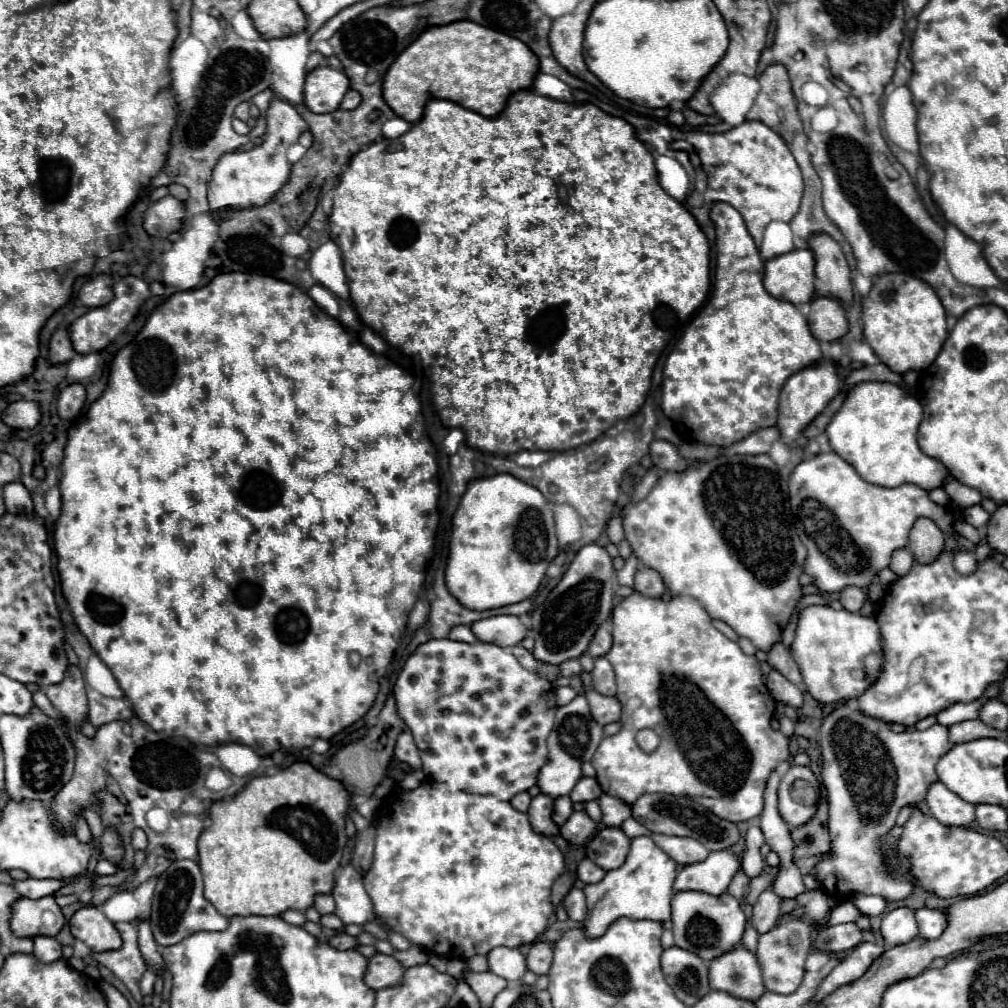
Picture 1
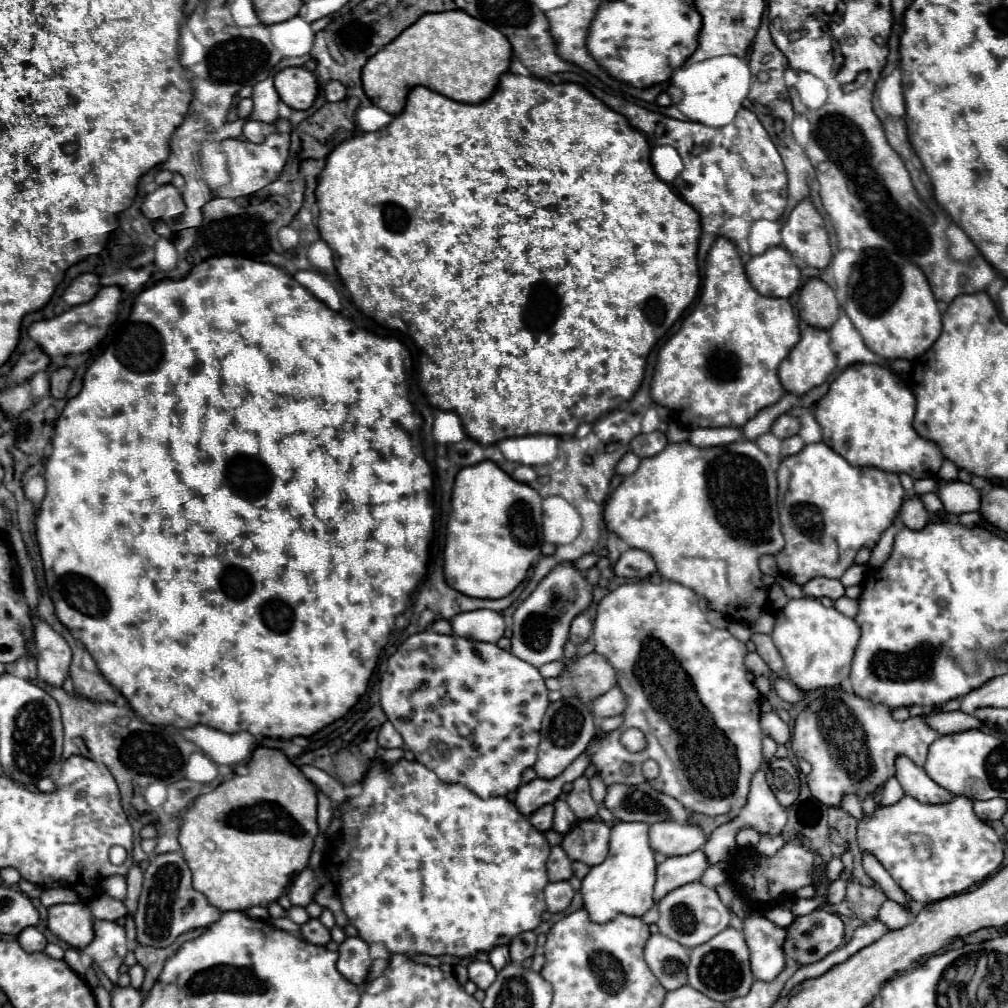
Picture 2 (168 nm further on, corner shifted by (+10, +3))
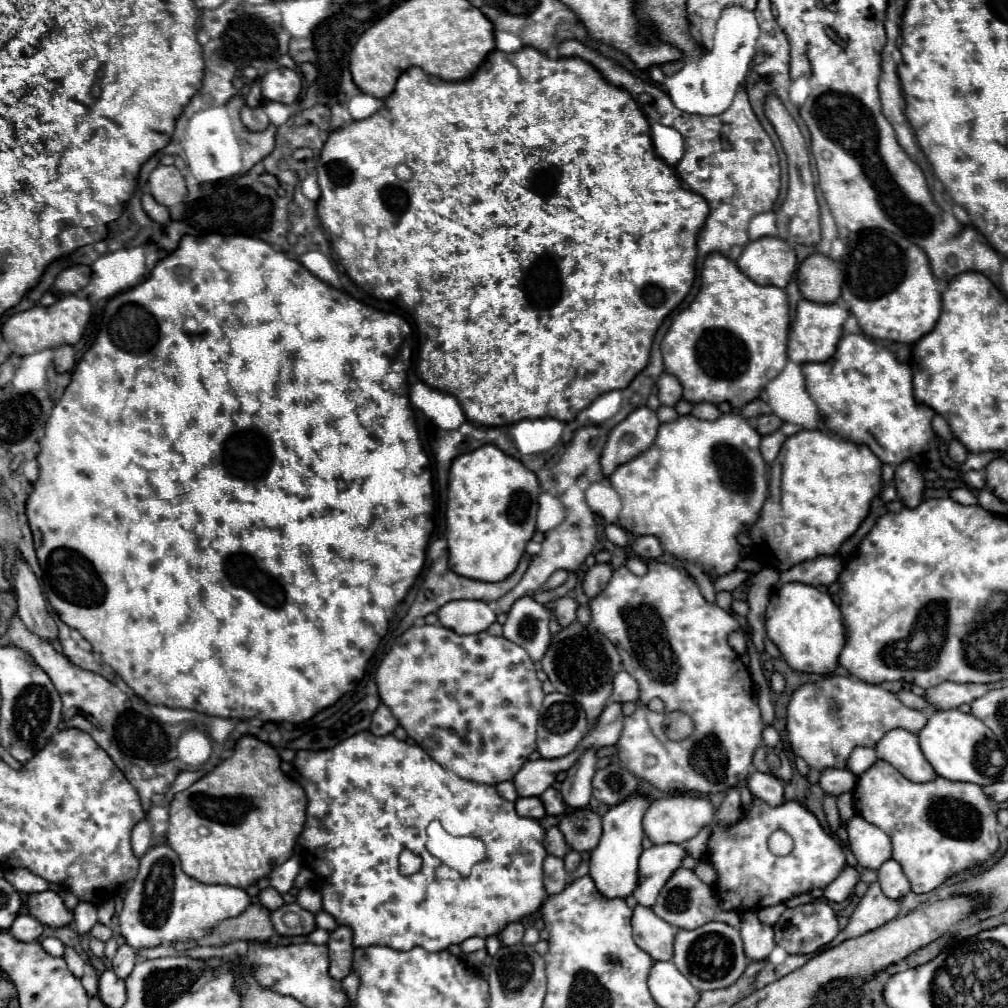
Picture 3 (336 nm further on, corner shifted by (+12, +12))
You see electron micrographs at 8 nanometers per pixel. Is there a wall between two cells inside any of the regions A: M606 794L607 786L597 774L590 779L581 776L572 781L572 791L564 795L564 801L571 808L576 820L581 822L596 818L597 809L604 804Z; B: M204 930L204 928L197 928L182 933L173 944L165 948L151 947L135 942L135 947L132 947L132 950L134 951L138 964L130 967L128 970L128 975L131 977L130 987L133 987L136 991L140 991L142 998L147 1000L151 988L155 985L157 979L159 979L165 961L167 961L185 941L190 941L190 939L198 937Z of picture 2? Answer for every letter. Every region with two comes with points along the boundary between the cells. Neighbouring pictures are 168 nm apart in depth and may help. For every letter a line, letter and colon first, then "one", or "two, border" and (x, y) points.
A: two, border (590, 779), (590, 796), (598, 806)
B: two, border (137, 964), (144, 969), (140, 990)

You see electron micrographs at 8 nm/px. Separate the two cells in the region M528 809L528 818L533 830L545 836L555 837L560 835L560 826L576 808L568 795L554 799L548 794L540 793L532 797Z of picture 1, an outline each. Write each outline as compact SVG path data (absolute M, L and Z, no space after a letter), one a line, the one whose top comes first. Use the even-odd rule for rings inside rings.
M540 793L532 797L528 807L529 822L535 832L545 834L545 836L555 837L560 835L560 827L554 824L552 813L554 809L554 798L548 794Z
M568 795L559 796L554 799L554 809L552 813L554 824L557 824L558 827L562 826L575 809L575 803L571 801Z

